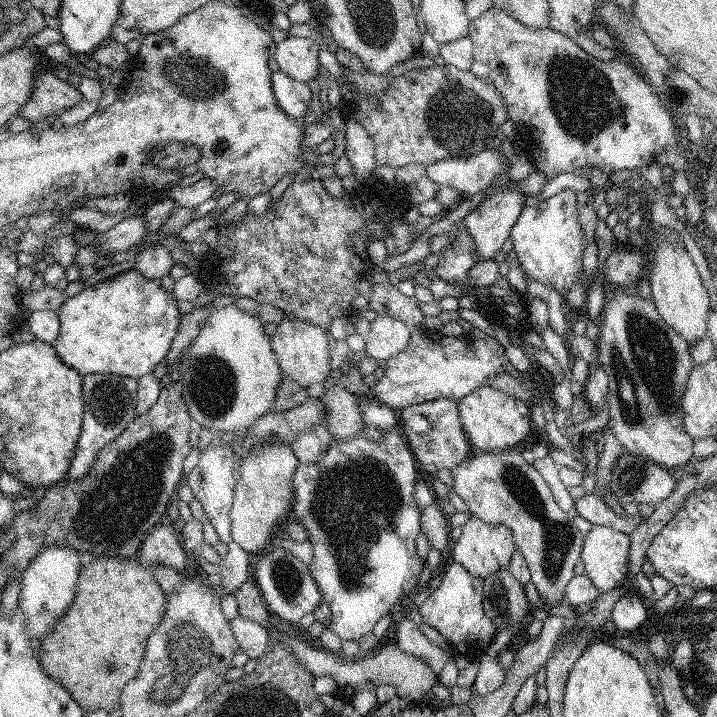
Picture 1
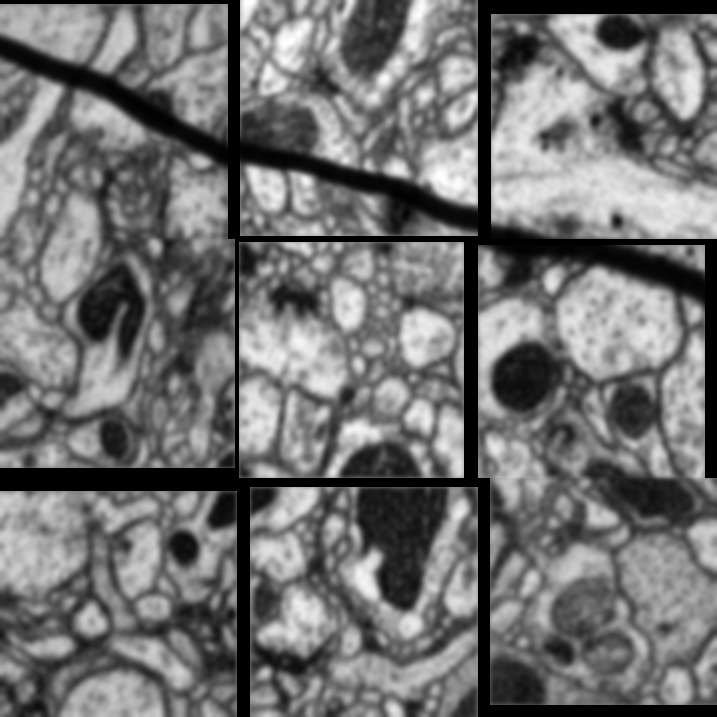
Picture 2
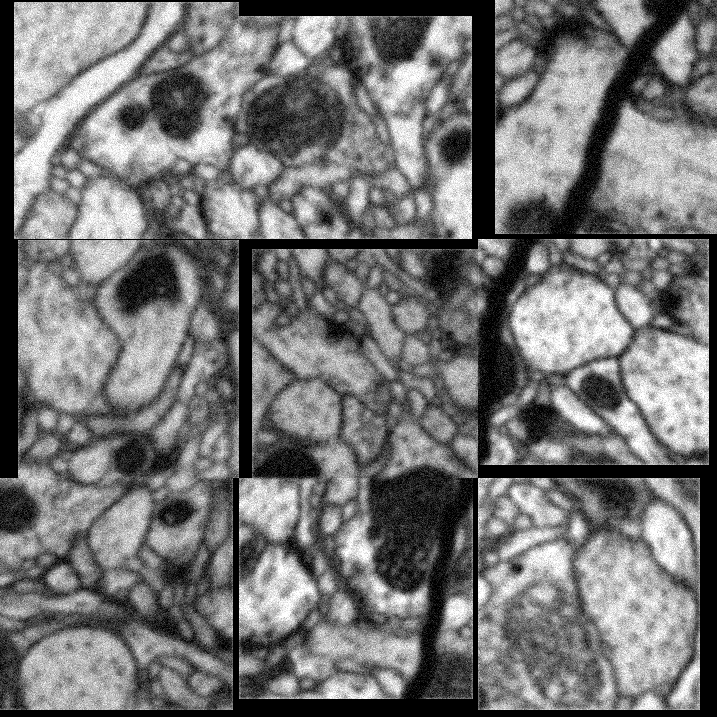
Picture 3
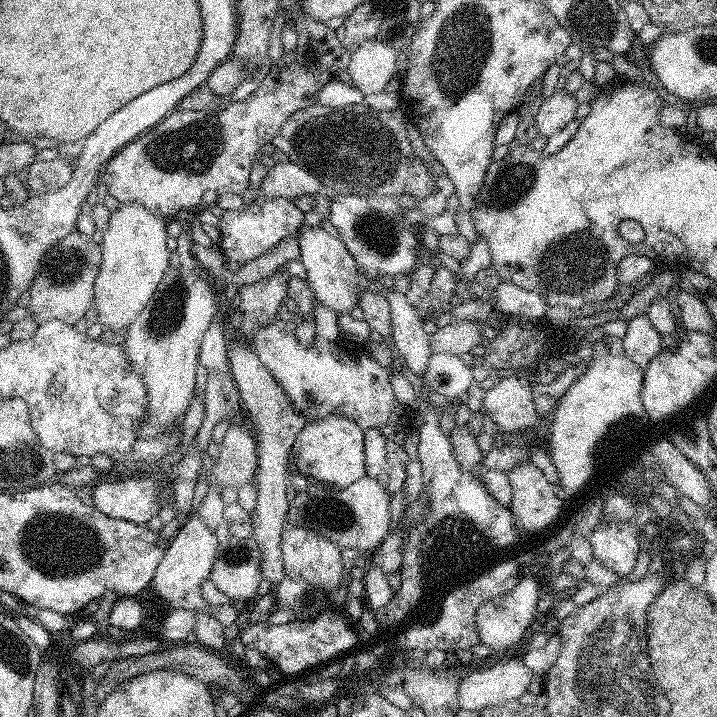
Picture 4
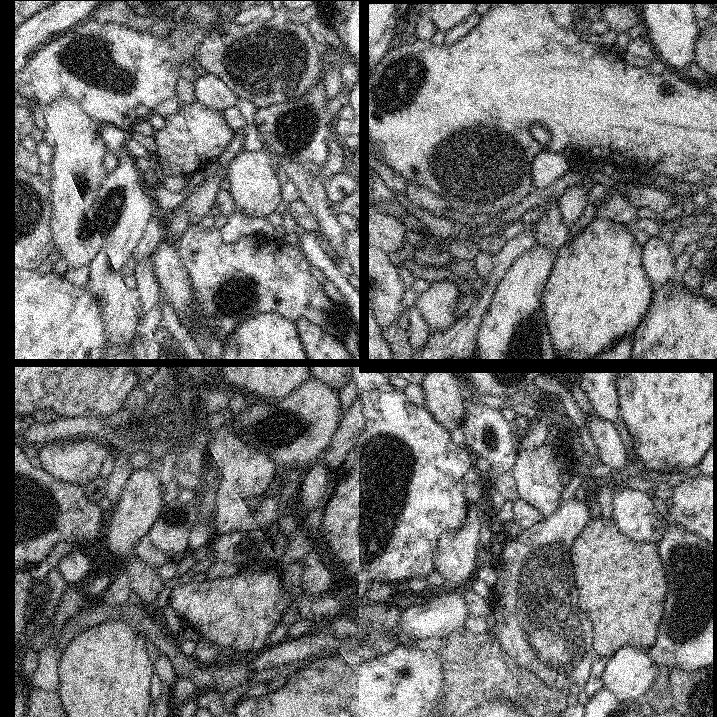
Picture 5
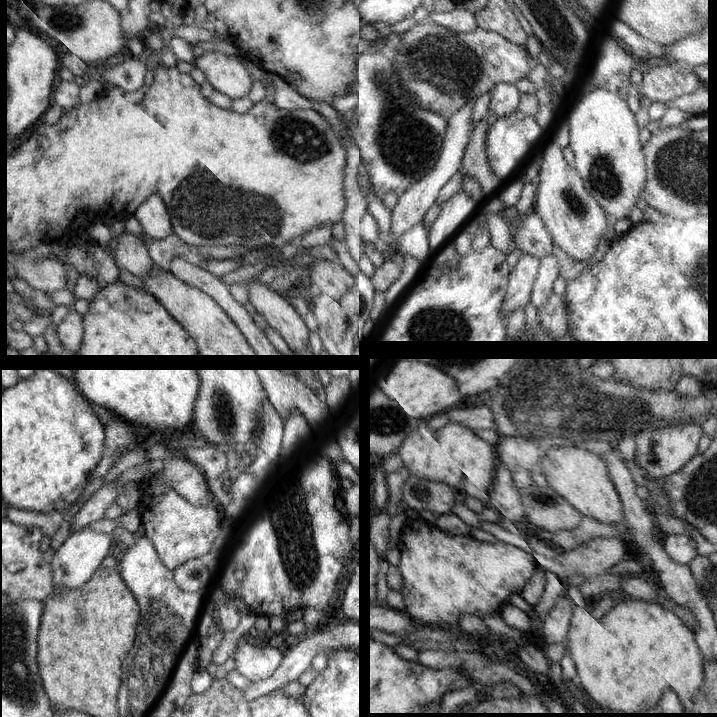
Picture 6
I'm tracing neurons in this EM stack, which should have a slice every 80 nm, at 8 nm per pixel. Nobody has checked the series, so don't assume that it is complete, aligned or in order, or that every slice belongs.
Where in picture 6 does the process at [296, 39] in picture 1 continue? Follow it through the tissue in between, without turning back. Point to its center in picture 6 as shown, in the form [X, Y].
[227, 75]

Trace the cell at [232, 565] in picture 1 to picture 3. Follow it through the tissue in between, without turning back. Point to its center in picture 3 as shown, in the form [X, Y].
[540, 647]

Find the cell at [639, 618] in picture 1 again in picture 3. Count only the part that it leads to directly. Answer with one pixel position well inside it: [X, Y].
[61, 579]

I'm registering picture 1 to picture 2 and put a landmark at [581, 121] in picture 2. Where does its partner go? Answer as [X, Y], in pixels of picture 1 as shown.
[180, 65]

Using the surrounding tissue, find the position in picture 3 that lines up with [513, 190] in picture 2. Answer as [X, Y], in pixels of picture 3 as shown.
[550, 157]

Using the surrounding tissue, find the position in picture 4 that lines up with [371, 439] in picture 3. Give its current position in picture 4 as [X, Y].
[391, 478]

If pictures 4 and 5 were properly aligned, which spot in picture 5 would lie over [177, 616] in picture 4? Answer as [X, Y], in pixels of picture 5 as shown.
[120, 576]

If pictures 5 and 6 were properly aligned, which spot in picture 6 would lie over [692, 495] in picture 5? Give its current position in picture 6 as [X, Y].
[17, 545]

